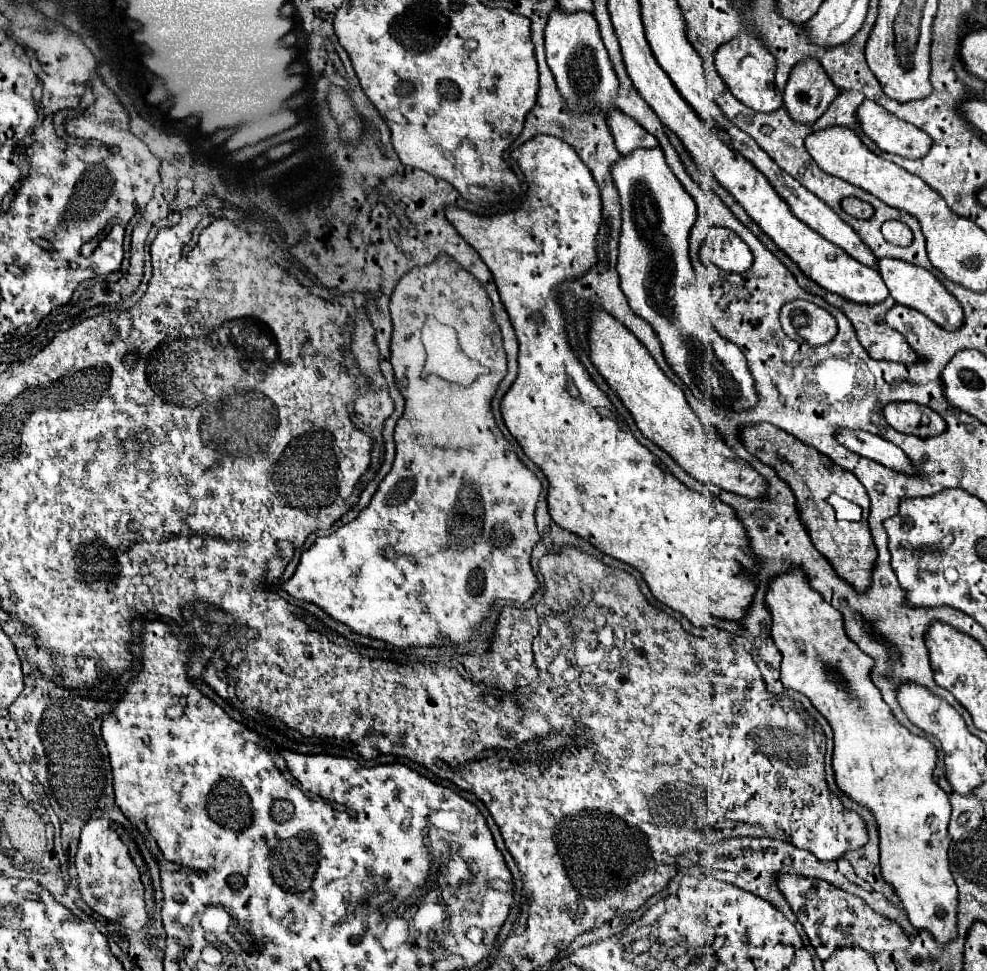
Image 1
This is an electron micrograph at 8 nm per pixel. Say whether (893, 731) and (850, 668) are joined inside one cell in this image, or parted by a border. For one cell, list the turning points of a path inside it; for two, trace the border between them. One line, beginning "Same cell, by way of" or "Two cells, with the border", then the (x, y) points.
Same cell, by way of (870, 703)

